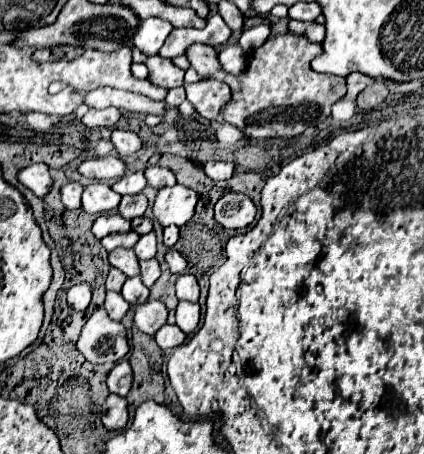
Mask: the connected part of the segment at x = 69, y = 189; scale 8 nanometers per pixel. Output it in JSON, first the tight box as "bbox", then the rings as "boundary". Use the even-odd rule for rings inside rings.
{"bbox":[61,182,83,210],"boundary":[[[67,182],[65,186],[61,186],[61,202],[67,210],[77,210],[81,208],[79,204],[79,196],[83,192],[83,186],[79,182]]]}

